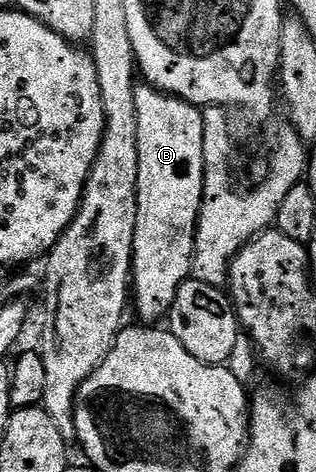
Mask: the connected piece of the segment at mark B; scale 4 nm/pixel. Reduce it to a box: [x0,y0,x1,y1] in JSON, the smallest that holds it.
[132,84,204,324]

